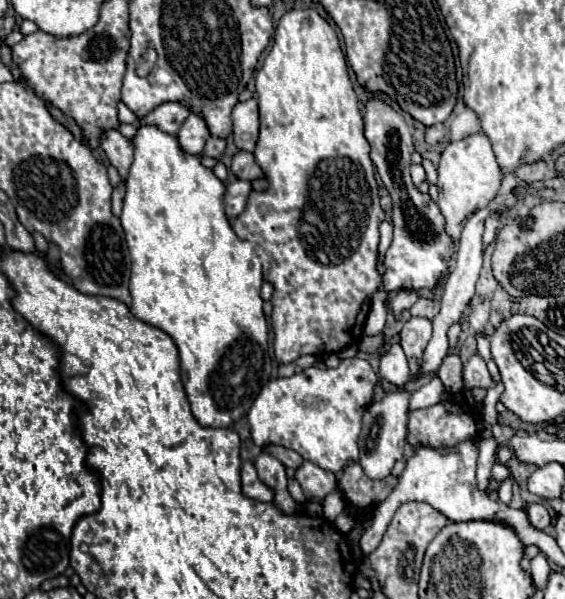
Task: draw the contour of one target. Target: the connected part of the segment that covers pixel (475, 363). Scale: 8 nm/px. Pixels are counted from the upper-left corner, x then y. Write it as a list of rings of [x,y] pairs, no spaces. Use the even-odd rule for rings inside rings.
[[[473,355],[469,359],[469,363],[463,367],[463,381],[465,381],[465,387],[467,389],[473,389],[473,385],[479,385],[483,389],[495,387],[495,383],[491,381],[491,377],[487,373],[485,361],[479,355]]]

